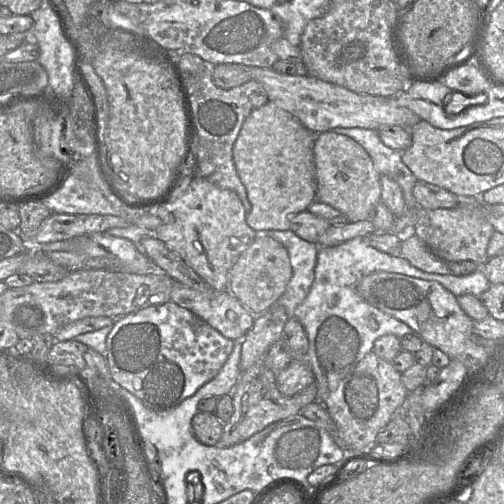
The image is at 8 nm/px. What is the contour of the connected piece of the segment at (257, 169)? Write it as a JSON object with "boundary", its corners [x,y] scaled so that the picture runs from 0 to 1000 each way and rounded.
{"boundary":[[[538,200],[502,218],[482,242],[462,288],[462,317],[498,405],[498,415],[488,427],[488,442],[504,458],[575,456],[577,433],[609,417],[629,395],[621,315],[623,270],[625,264],[611,258],[585,230]]]}

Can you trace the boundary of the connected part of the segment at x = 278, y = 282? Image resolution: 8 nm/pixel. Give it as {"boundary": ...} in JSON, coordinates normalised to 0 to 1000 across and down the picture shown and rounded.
{"boundary":[[[512,462],[502,482],[478,502],[456,538],[454,577],[502,623],[520,623],[562,585],[577,554],[579,532],[565,490],[550,476]]]}

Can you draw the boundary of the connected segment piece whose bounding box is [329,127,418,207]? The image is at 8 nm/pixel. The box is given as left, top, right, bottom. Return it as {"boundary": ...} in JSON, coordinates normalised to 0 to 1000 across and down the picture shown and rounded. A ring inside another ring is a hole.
{"boundary":[[[667,252],[653,260],[702,276],[730,304],[750,345],[772,349],[792,365],[806,411],[829,407],[819,389],[829,355],[800,323],[796,300],[768,292],[756,280],[750,260],[714,252]]]}

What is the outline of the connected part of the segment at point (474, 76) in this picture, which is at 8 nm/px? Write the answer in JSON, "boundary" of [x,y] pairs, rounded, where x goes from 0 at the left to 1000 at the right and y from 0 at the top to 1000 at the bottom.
{"boundary":[[[937,125],[897,139],[877,163],[899,181],[895,194],[940,190],[976,173],[950,135]]]}

